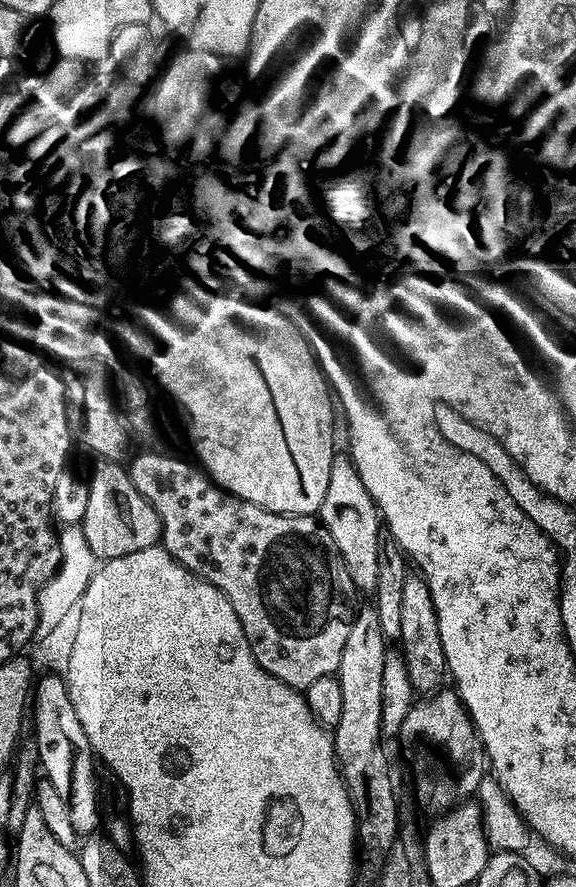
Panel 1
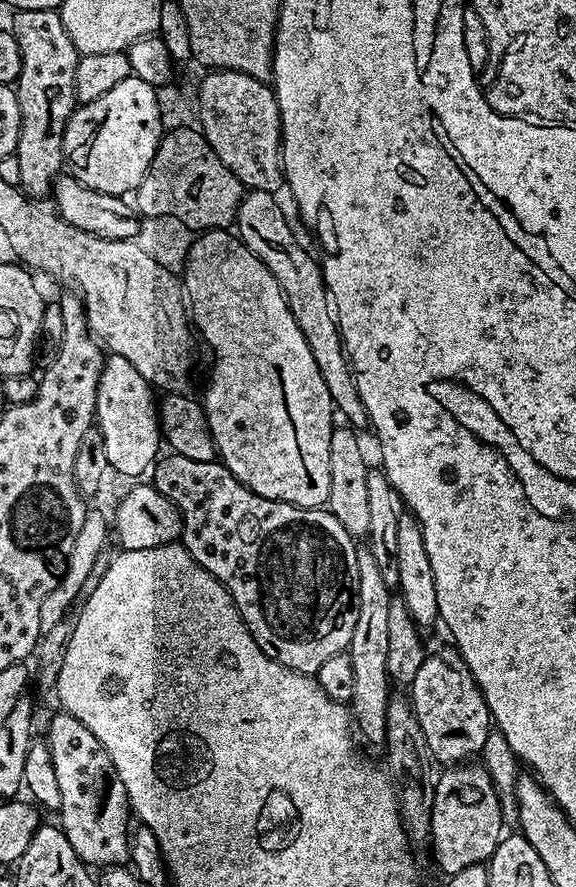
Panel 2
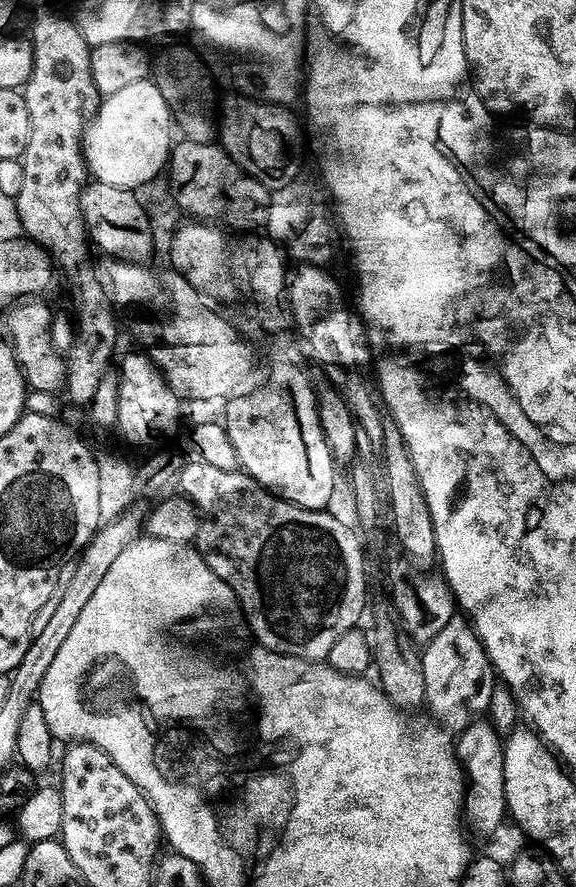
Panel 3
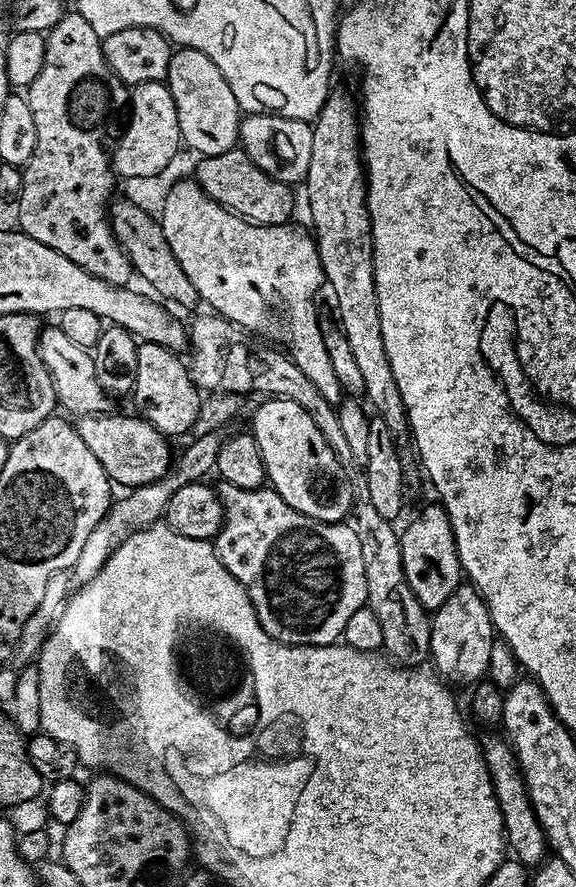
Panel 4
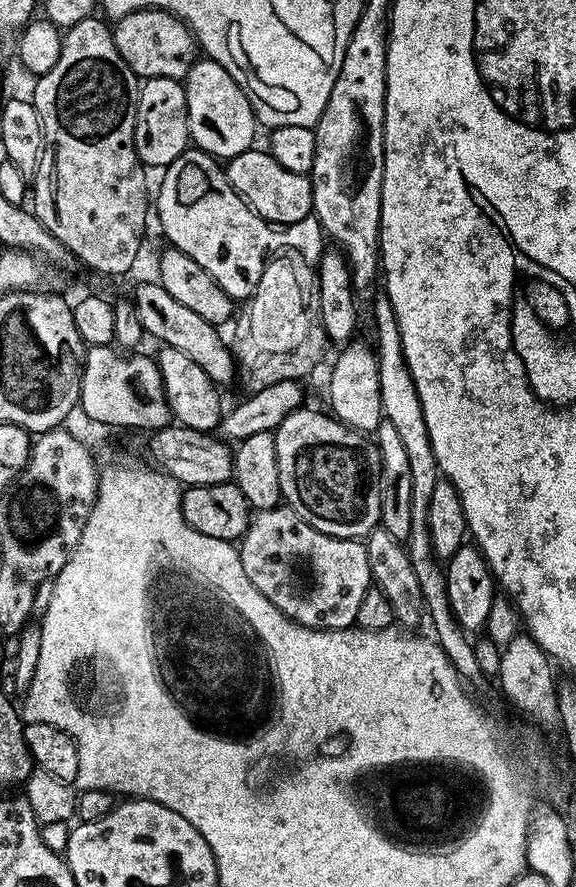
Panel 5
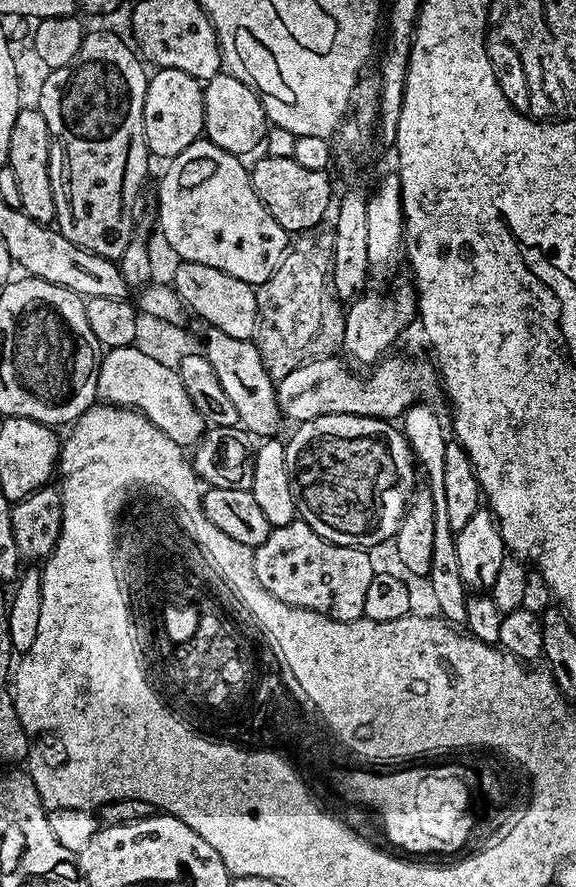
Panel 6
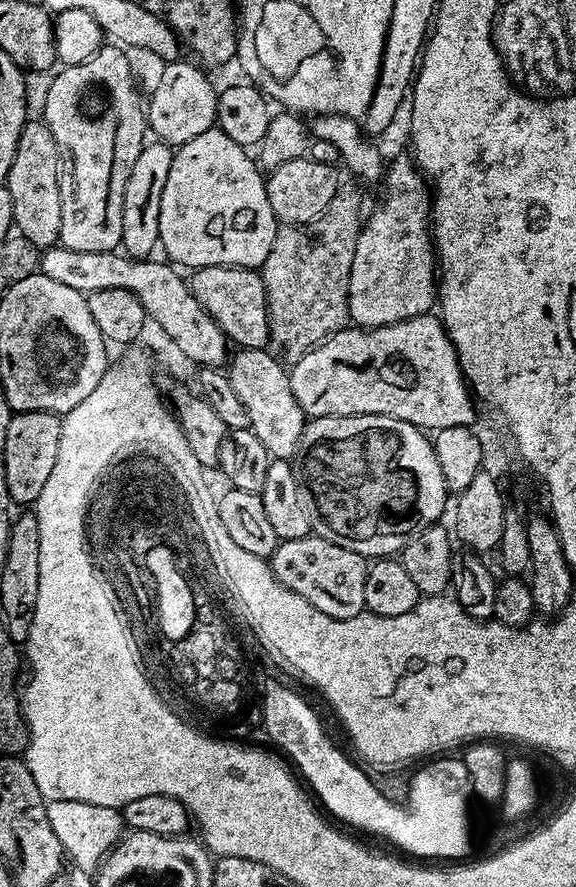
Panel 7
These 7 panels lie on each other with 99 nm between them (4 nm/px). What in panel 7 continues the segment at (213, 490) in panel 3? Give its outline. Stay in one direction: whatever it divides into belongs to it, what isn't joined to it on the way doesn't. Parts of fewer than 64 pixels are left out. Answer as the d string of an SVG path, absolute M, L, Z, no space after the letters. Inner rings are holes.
M309 534L293 540L282 540L270 558L272 573L296 596L306 598L307 604L333 620L355 620L365 611L364 599L366 598L366 574L369 561L365 557L354 554L354 550L346 550L334 542L324 540L321 536Z

